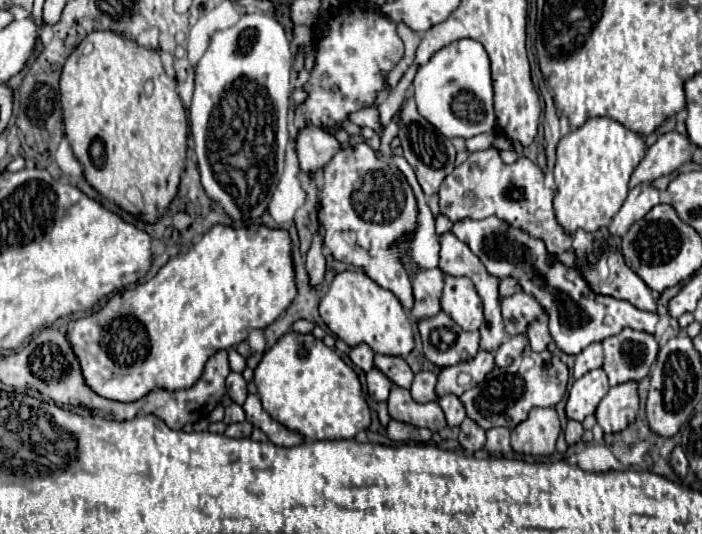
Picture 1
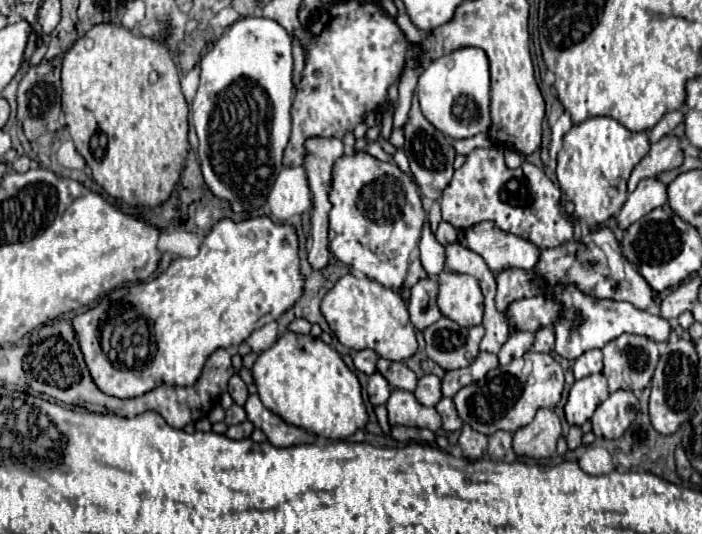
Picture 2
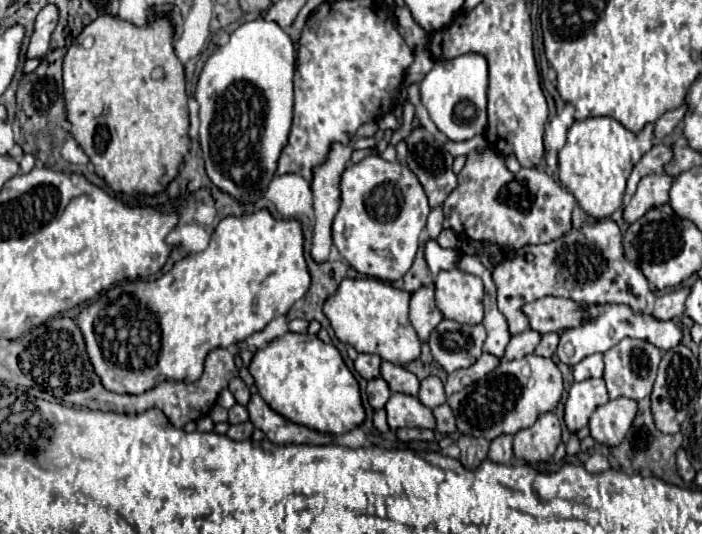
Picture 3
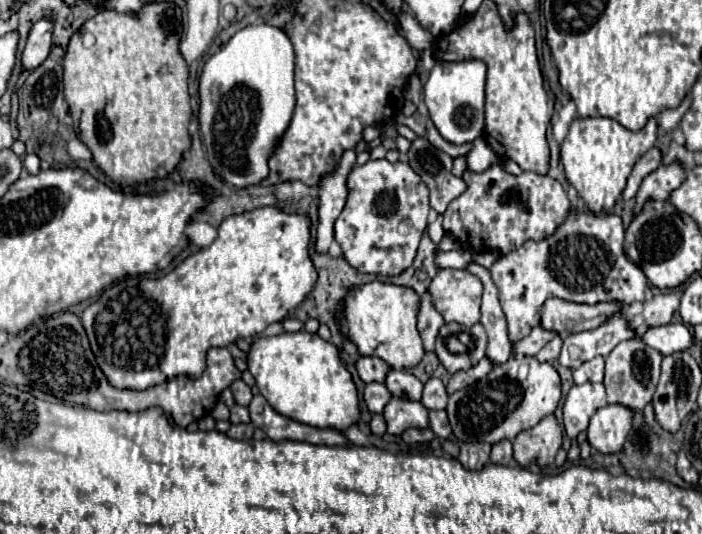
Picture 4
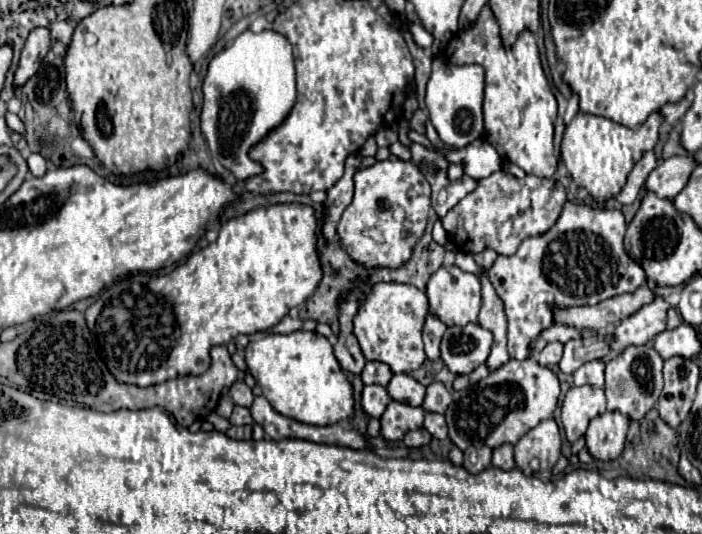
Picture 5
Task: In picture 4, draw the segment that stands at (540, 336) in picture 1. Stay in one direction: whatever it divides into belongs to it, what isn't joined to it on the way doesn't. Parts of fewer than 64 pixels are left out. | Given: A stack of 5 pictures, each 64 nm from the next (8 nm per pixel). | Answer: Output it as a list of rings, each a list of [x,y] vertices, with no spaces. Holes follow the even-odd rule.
[[[556,336],[548,344],[544,344],[544,348],[536,354],[536,358],[540,362],[554,362],[560,356],[560,348],[562,348],[562,338]]]

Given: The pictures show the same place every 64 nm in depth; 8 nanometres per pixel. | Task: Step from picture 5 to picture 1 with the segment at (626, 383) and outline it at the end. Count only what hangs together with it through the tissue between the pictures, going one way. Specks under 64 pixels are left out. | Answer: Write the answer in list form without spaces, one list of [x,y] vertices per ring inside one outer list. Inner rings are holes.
[[[624,328],[616,336],[602,340],[604,346],[604,370],[610,378],[610,386],[636,380],[640,382],[656,360],[658,342],[648,332],[636,332]]]

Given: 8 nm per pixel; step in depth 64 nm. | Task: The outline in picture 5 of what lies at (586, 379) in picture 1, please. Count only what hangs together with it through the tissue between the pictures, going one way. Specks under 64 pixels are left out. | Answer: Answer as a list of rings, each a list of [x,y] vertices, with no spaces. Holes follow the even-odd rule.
[[[572,386],[562,402],[562,424],[568,442],[576,442],[584,436],[588,422],[602,412],[606,412],[606,396],[602,388]]]

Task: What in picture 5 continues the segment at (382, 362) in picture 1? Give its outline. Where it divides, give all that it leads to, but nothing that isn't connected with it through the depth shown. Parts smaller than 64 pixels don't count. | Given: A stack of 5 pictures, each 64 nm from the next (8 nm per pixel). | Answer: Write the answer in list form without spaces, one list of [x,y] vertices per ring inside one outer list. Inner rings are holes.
[[[394,374],[386,390],[394,400],[406,402],[410,406],[422,406],[424,392],[426,392],[426,388],[418,380],[414,380],[410,374]]]

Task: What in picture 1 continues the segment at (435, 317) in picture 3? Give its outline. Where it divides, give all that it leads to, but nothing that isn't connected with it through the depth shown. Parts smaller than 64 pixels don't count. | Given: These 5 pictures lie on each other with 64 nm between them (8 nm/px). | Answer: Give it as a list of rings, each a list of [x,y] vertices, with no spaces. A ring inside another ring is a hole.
[[[420,268],[412,282],[412,288],[416,298],[416,304],[412,308],[414,322],[430,318],[440,312],[440,296],[444,288],[444,272],[440,272],[440,268],[430,268],[430,270]]]

